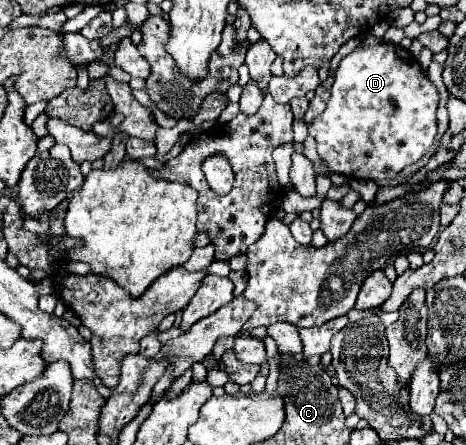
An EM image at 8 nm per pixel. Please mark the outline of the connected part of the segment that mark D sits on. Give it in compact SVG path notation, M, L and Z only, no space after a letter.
M390 42L360 46L342 58L334 76L328 106L308 126L308 132L316 138L318 154L328 162L328 168L332 172L364 180L386 180L394 178L402 168L418 162L432 148L438 132L438 100L440 96L436 86L428 80L428 76L422 72L420 64L408 50Z

